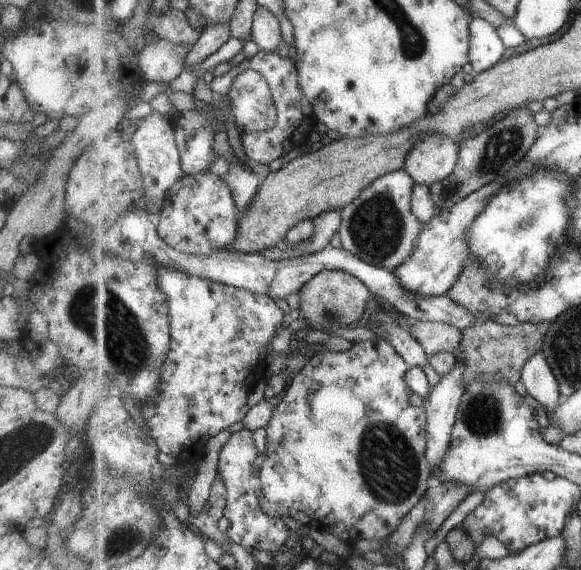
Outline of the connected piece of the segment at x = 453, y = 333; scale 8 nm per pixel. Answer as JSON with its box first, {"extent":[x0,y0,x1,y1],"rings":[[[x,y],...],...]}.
{"extent":[411,320,463,357],"rings":[[[417,320],[411,333],[430,357],[437,353],[455,352],[463,339],[463,330],[459,327],[435,321]]]}

